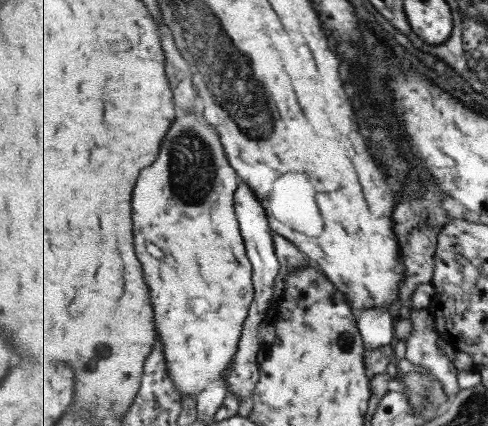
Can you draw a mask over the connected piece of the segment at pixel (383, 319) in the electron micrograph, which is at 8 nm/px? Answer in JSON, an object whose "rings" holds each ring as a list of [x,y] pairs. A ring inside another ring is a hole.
{"rings":[[[366,309],[358,318],[357,324],[367,350],[377,350],[388,345],[395,336],[395,321],[389,309]]]}

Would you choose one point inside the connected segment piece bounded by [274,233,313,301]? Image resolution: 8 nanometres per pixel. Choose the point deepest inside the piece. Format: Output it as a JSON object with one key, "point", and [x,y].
{"point":[290,256]}

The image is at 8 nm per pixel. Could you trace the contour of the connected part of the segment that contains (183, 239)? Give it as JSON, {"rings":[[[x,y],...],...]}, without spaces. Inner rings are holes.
{"rings":[[[189,111],[177,116],[179,118],[173,122],[169,136],[165,136],[161,156],[153,166],[141,172],[141,180],[137,182],[137,192],[133,196],[133,218],[136,251],[144,264],[145,280],[152,292],[156,333],[163,341],[167,369],[181,398],[182,395],[197,398],[211,383],[223,379],[223,370],[239,351],[244,324],[255,298],[255,287],[252,261],[236,214],[236,168],[227,160],[228,153],[221,144],[220,133],[207,122],[203,112]]]}

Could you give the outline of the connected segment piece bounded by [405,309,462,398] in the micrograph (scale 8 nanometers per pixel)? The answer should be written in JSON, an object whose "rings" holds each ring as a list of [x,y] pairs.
{"rings":[[[428,309],[415,310],[407,312],[411,317],[411,330],[406,339],[405,357],[413,365],[422,366],[435,373],[449,398],[461,393],[461,386],[457,384],[457,366],[455,362],[447,359],[445,355],[439,352],[437,340],[440,336],[437,334],[434,326],[434,317]]]}

